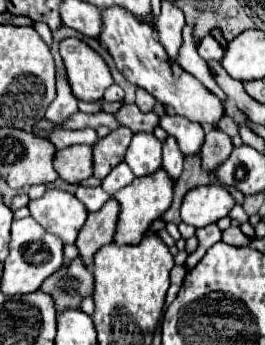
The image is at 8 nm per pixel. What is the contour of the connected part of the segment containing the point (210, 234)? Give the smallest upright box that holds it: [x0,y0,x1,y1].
[186,225,220,269]

